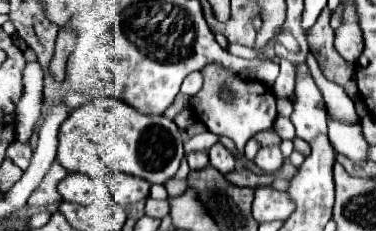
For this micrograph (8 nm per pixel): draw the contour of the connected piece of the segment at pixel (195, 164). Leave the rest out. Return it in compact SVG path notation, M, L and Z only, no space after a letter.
M189 152L187 162L191 170L201 170L209 164L209 158L207 158L207 152Z

